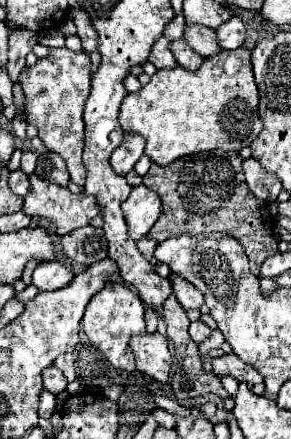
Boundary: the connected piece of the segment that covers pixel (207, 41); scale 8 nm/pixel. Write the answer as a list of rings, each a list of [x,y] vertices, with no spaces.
[[[185,25],[183,29],[183,41],[201,57],[209,57],[219,53],[217,49],[217,37],[213,29],[205,29],[201,25]]]

